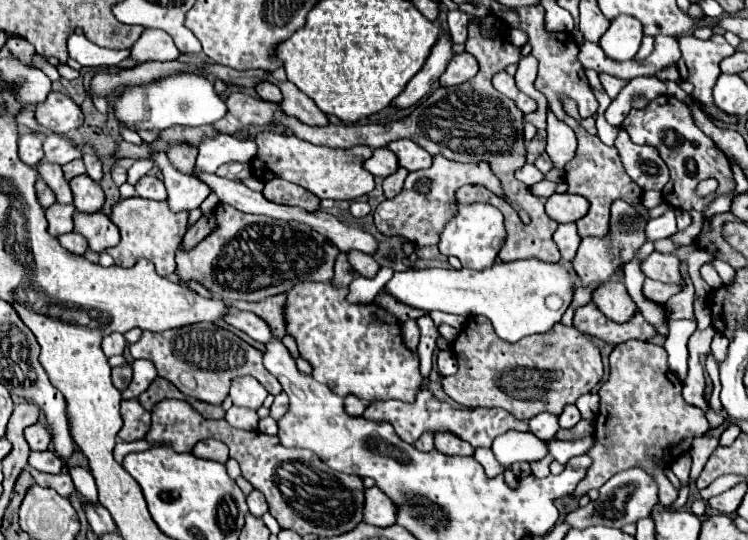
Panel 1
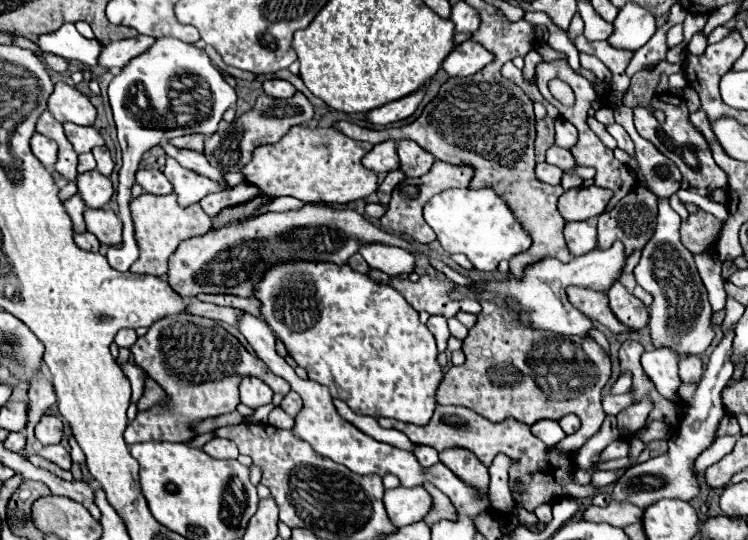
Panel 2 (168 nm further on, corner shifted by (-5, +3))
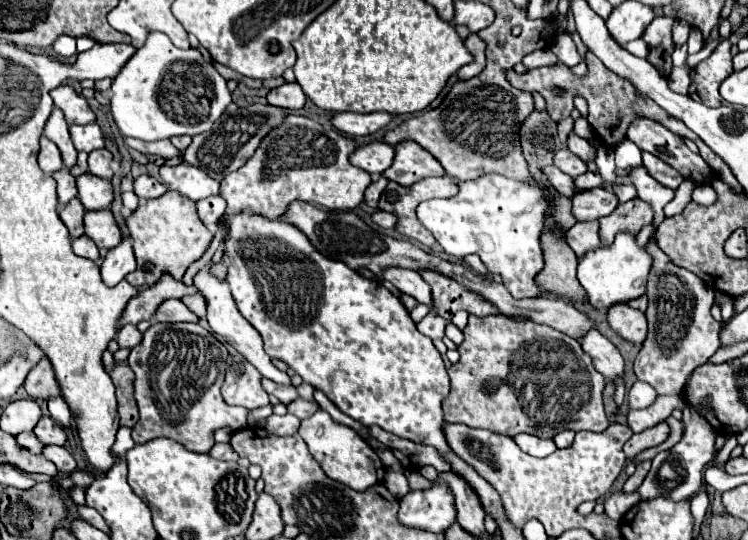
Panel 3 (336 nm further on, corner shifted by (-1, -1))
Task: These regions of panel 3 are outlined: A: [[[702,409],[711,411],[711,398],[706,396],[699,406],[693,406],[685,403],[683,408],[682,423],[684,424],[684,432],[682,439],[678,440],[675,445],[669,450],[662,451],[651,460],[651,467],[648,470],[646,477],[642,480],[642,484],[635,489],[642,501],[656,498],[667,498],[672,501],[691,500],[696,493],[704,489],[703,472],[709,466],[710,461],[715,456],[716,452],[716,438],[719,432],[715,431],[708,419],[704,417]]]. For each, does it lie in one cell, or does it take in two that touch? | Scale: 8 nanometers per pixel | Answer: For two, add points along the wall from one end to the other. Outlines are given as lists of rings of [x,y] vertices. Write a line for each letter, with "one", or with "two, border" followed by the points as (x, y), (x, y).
A: one

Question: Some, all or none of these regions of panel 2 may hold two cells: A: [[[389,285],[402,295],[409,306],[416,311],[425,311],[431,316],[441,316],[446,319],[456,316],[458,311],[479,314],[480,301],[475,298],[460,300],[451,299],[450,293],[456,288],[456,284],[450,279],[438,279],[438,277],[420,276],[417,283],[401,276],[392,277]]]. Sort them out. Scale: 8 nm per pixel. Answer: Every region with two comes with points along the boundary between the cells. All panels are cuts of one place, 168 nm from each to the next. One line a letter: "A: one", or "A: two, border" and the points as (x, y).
A: one

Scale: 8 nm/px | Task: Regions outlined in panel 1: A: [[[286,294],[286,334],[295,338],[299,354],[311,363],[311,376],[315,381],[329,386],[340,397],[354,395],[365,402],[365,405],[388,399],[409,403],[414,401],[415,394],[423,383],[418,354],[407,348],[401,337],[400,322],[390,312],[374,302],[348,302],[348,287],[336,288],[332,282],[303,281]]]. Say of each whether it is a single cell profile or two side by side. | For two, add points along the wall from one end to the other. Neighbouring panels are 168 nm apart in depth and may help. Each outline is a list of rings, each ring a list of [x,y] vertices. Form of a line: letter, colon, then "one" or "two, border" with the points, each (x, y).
A: one

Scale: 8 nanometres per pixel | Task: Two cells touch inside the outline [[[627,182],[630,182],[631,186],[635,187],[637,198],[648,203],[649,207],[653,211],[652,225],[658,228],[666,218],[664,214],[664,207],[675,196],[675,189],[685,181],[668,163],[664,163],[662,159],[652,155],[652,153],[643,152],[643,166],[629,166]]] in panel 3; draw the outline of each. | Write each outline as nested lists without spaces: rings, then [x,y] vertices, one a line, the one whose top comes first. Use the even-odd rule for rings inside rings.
[[[643,152],[643,167],[653,179],[656,179],[664,187],[675,190],[685,181],[676,169],[672,168],[668,163],[664,163],[662,159],[652,155],[652,153]]]
[[[629,166],[627,182],[635,187],[637,198],[648,203],[653,211],[652,225],[658,228],[666,218],[664,207],[675,196],[675,190],[653,179],[643,166]]]

